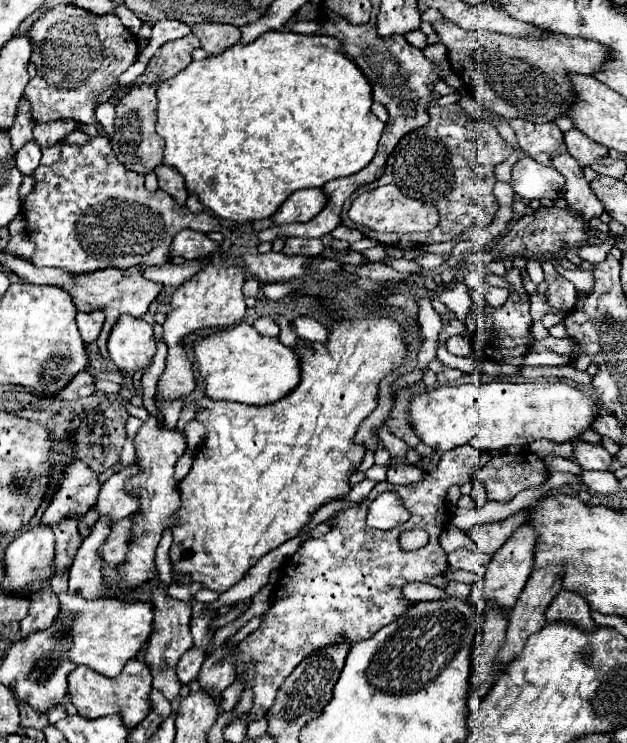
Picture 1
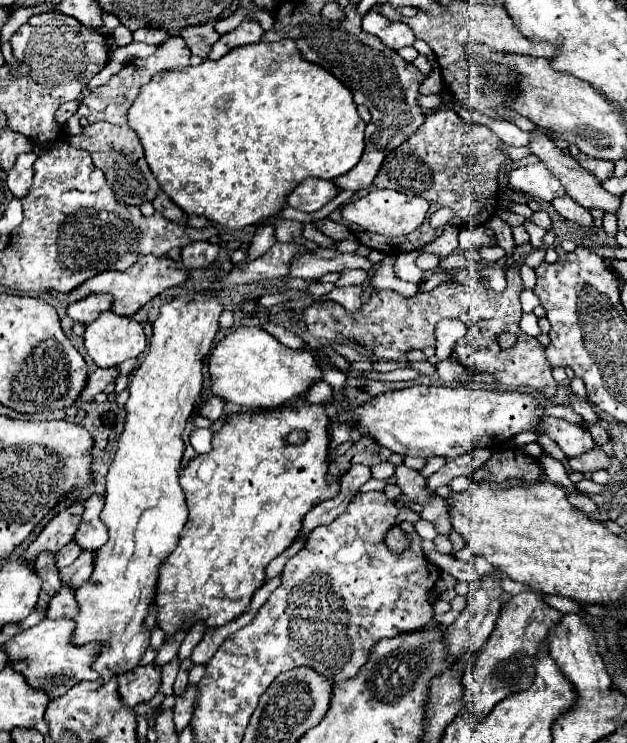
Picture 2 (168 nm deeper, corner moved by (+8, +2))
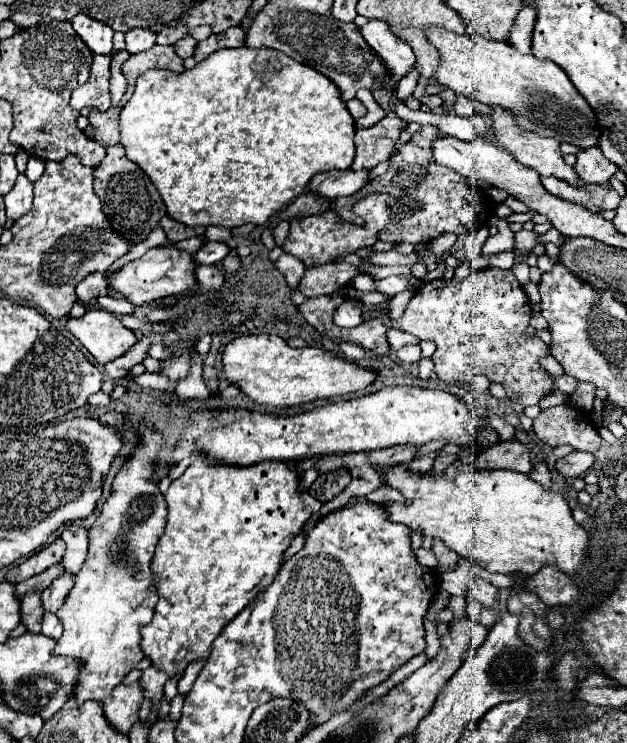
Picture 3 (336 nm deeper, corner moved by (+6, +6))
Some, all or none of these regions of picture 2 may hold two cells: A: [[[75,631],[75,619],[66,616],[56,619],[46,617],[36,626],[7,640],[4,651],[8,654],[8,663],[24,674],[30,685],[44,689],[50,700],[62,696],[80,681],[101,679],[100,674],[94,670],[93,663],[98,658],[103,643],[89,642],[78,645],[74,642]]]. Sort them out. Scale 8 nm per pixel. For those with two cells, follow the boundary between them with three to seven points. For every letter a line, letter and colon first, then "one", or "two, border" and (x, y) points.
A: one

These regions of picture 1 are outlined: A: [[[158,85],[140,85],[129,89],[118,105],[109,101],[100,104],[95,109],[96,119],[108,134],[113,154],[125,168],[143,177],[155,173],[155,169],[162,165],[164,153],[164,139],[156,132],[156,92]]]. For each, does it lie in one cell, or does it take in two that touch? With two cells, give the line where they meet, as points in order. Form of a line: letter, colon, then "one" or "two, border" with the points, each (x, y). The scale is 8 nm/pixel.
A: two, border (116, 105), (113, 122), (110, 139)

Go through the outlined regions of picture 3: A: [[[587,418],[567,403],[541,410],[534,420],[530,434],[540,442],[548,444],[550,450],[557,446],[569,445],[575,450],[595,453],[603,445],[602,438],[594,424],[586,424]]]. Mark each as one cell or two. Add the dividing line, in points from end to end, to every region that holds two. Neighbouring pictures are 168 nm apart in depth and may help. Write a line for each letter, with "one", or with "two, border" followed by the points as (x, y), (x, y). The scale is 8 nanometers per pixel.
A: one

